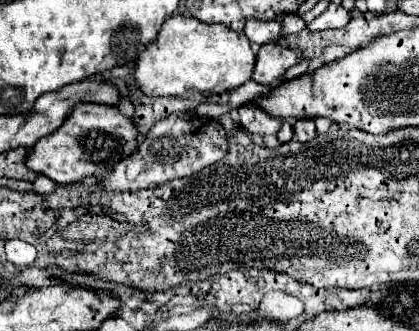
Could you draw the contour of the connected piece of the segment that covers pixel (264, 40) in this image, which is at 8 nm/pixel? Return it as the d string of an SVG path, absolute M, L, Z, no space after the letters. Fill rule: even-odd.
M252 20L246 24L244 34L248 36L250 42L256 44L268 44L268 42L278 42L282 38L282 22L280 20L270 20L258 24L258 20Z

